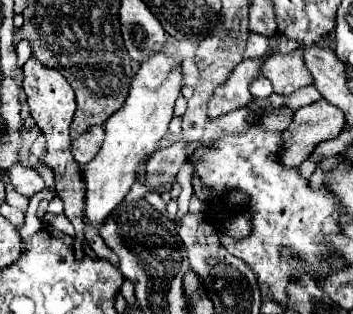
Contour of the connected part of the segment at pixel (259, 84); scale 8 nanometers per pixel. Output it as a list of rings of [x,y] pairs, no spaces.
[[[263,76],[253,81],[249,89],[252,95],[257,98],[266,98],[273,92],[270,81]]]

